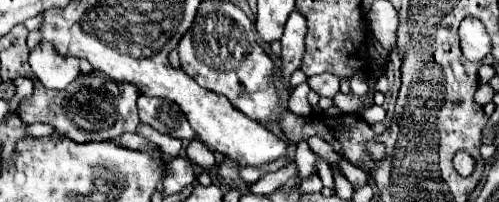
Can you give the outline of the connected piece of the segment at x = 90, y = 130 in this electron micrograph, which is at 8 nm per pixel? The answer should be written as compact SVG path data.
M92 71L90 75L80 75L68 89L52 91L36 83L34 93L18 105L20 117L28 123L48 123L60 135L76 141L116 141L122 133L136 133L140 125L136 109L138 89L132 83L116 83L106 73Z

